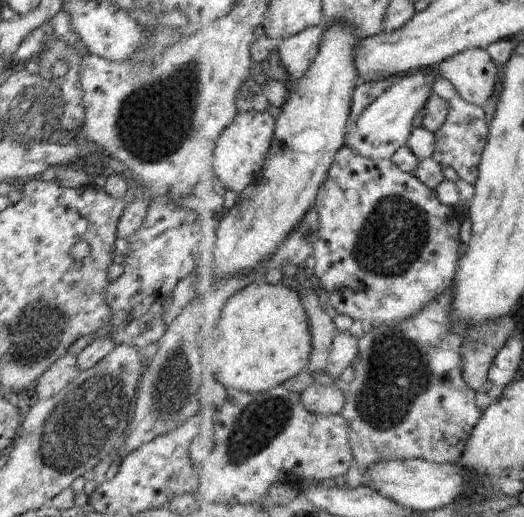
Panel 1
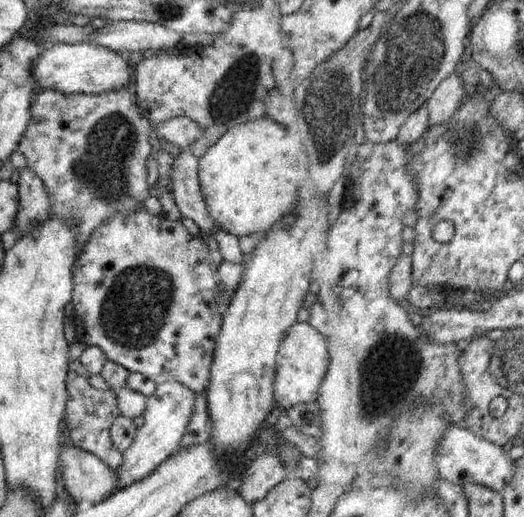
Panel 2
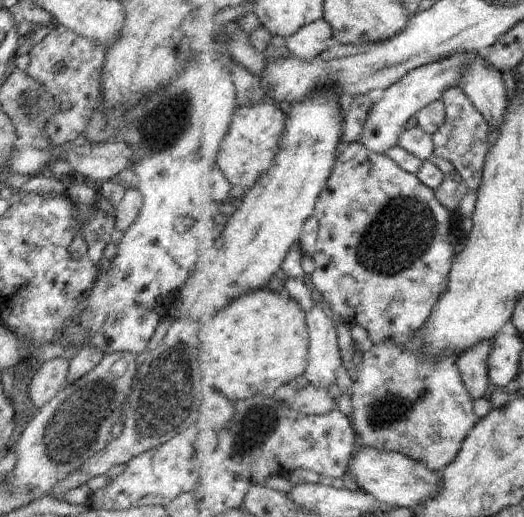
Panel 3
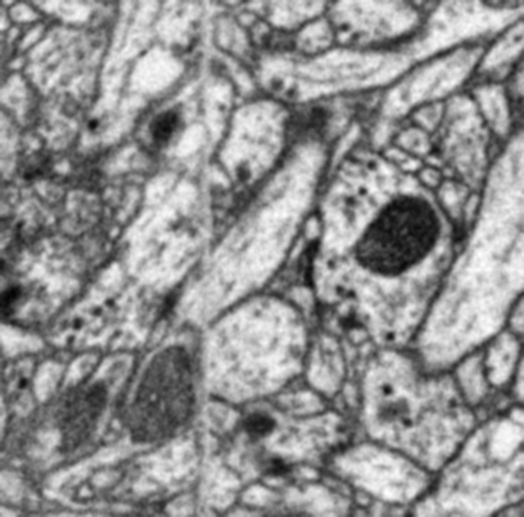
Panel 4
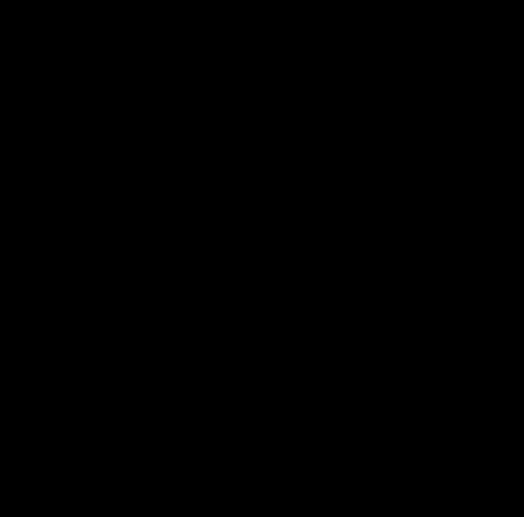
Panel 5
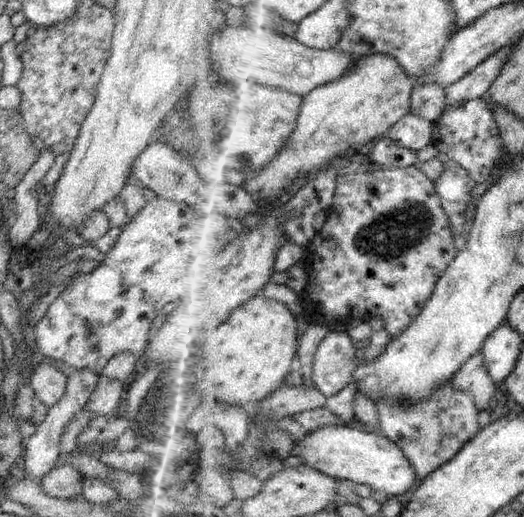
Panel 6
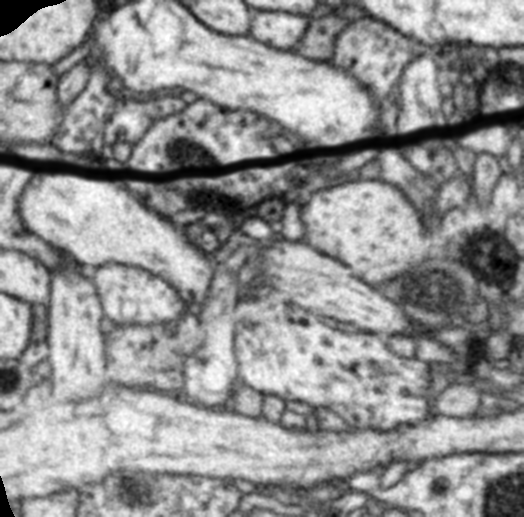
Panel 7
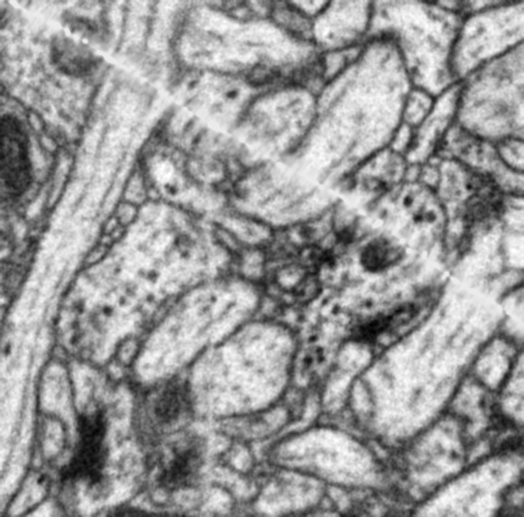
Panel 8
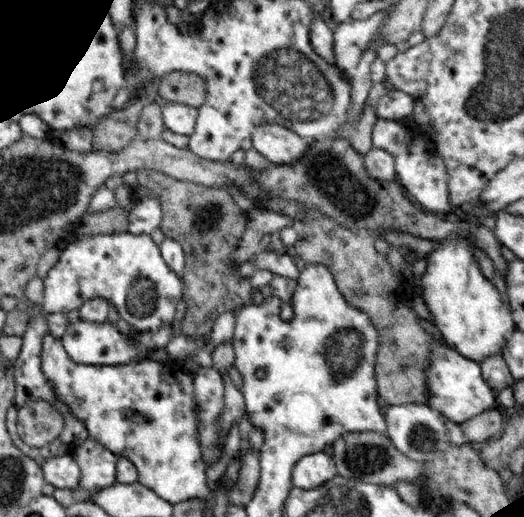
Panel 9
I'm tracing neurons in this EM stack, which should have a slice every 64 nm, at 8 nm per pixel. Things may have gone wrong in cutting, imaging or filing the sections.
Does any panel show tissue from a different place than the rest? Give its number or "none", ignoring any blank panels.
9

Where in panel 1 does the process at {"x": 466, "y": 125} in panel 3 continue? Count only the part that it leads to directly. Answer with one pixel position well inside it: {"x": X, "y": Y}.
{"x": 461, "y": 143}

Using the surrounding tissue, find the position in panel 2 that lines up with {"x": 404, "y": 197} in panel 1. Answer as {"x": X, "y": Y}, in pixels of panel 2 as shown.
{"x": 135, "y": 347}

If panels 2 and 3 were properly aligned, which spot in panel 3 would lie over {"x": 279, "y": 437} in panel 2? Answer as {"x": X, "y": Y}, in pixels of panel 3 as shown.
{"x": 280, "y": 80}

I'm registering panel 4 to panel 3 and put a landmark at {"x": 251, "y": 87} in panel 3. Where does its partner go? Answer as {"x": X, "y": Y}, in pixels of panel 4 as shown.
{"x": 251, "y": 87}

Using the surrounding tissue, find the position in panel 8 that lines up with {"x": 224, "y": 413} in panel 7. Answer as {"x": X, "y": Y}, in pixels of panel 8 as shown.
{"x": 132, "y": 164}

